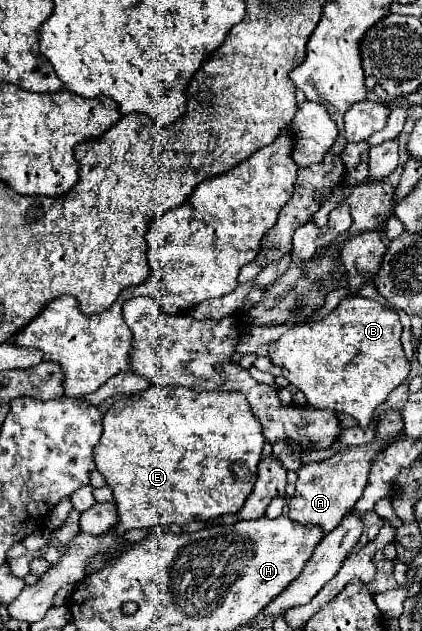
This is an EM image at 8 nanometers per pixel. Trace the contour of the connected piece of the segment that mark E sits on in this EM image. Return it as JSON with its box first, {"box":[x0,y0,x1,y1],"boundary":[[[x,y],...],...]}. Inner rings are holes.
{"box":[93,385,265,535],"boundary":[[[151,385],[141,393],[129,395],[121,401],[117,401],[103,417],[103,435],[99,445],[93,451],[97,471],[107,479],[107,485],[113,489],[115,495],[115,505],[119,513],[119,535],[123,535],[129,529],[149,529],[155,525],[187,525],[191,521],[209,521],[217,519],[225,513],[237,513],[249,493],[253,491],[253,485],[257,481],[257,465],[261,461],[261,451],[263,451],[265,439],[261,433],[261,425],[257,423],[255,415],[251,413],[251,407],[245,399],[243,393],[229,393],[229,391],[219,391],[219,393],[203,393],[203,391],[193,391],[193,389],[183,389],[183,387],[161,387],[161,385]]]}

